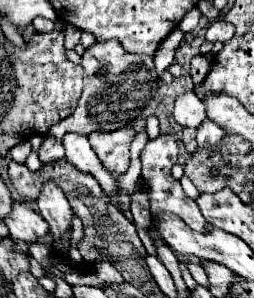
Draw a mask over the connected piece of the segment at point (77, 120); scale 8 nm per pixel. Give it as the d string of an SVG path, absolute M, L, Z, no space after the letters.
M118 40L96 42L86 48L82 54L82 68L84 88L74 114L70 118L64 118L62 122L56 122L46 136L62 138L66 132L92 134L94 130L120 130L142 114L148 100L152 98L152 90L158 84L158 74L154 70L152 56L124 52Z

